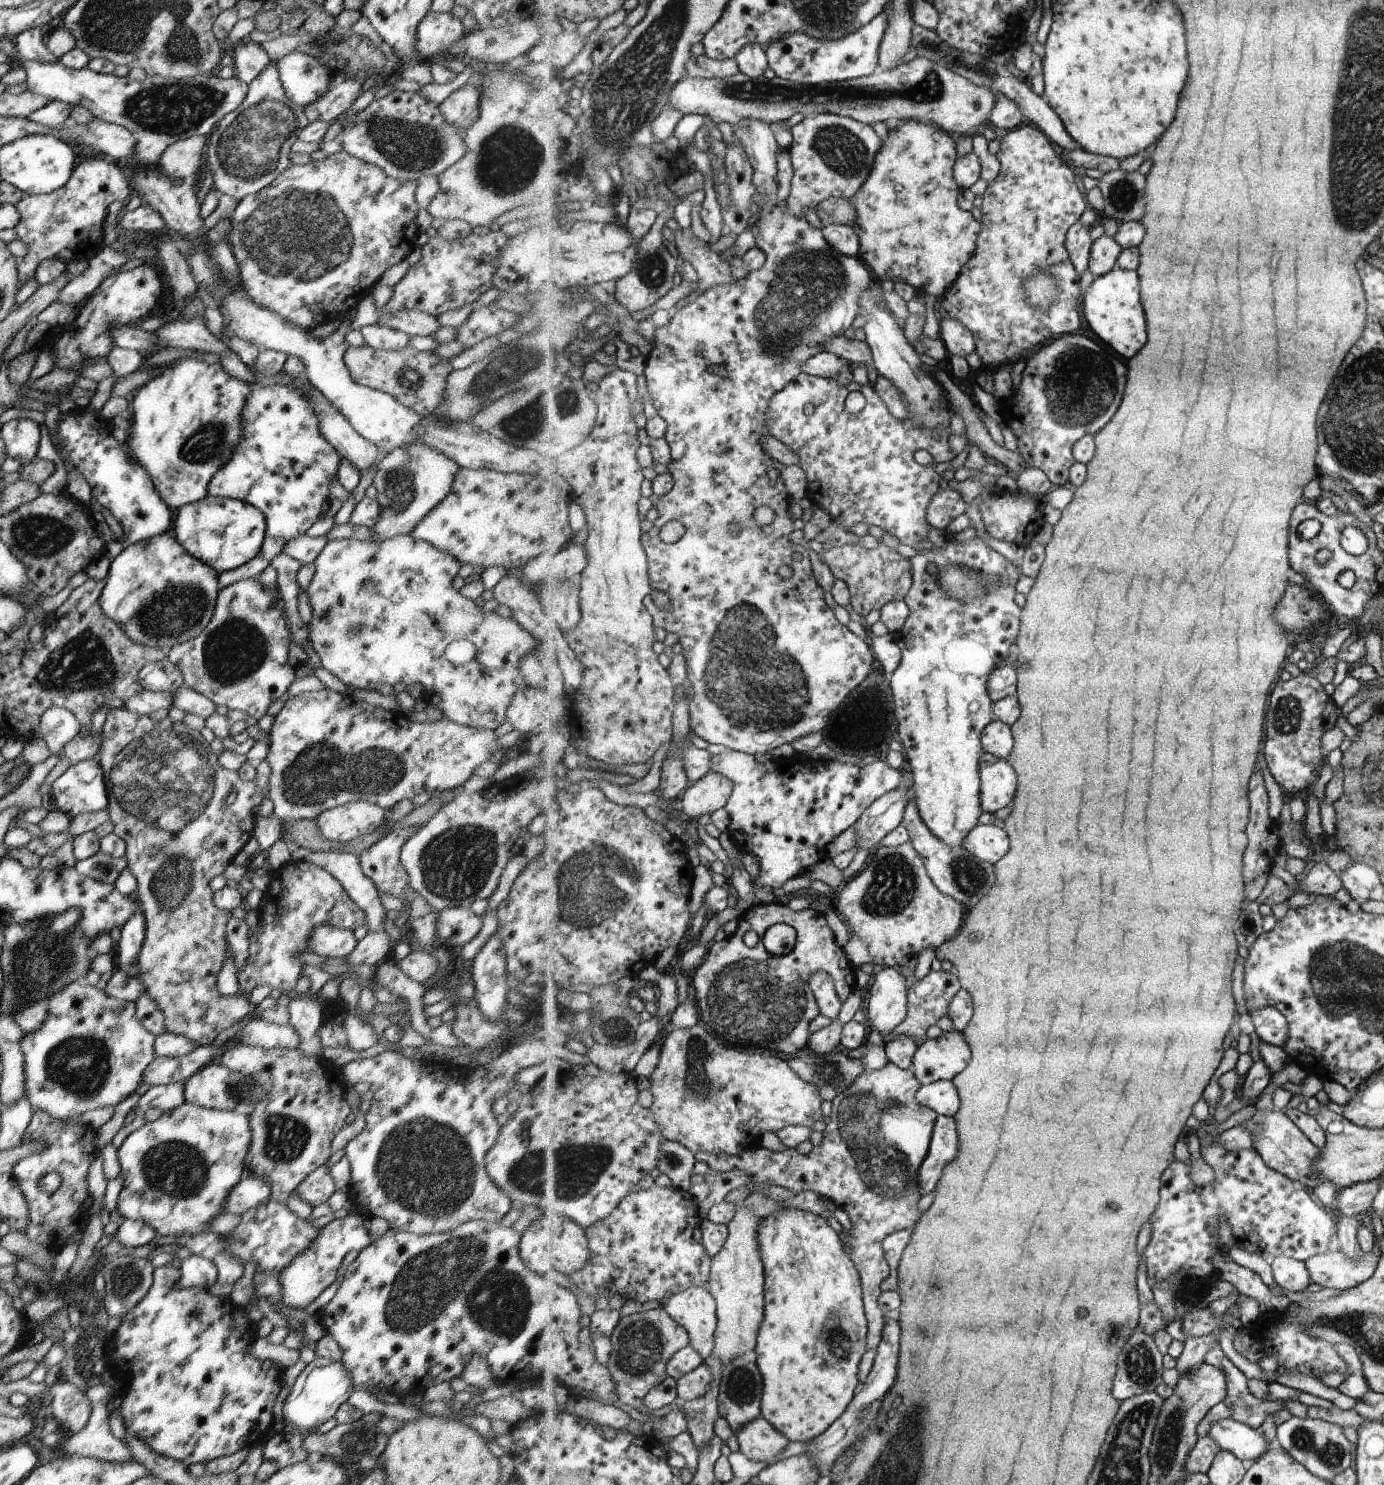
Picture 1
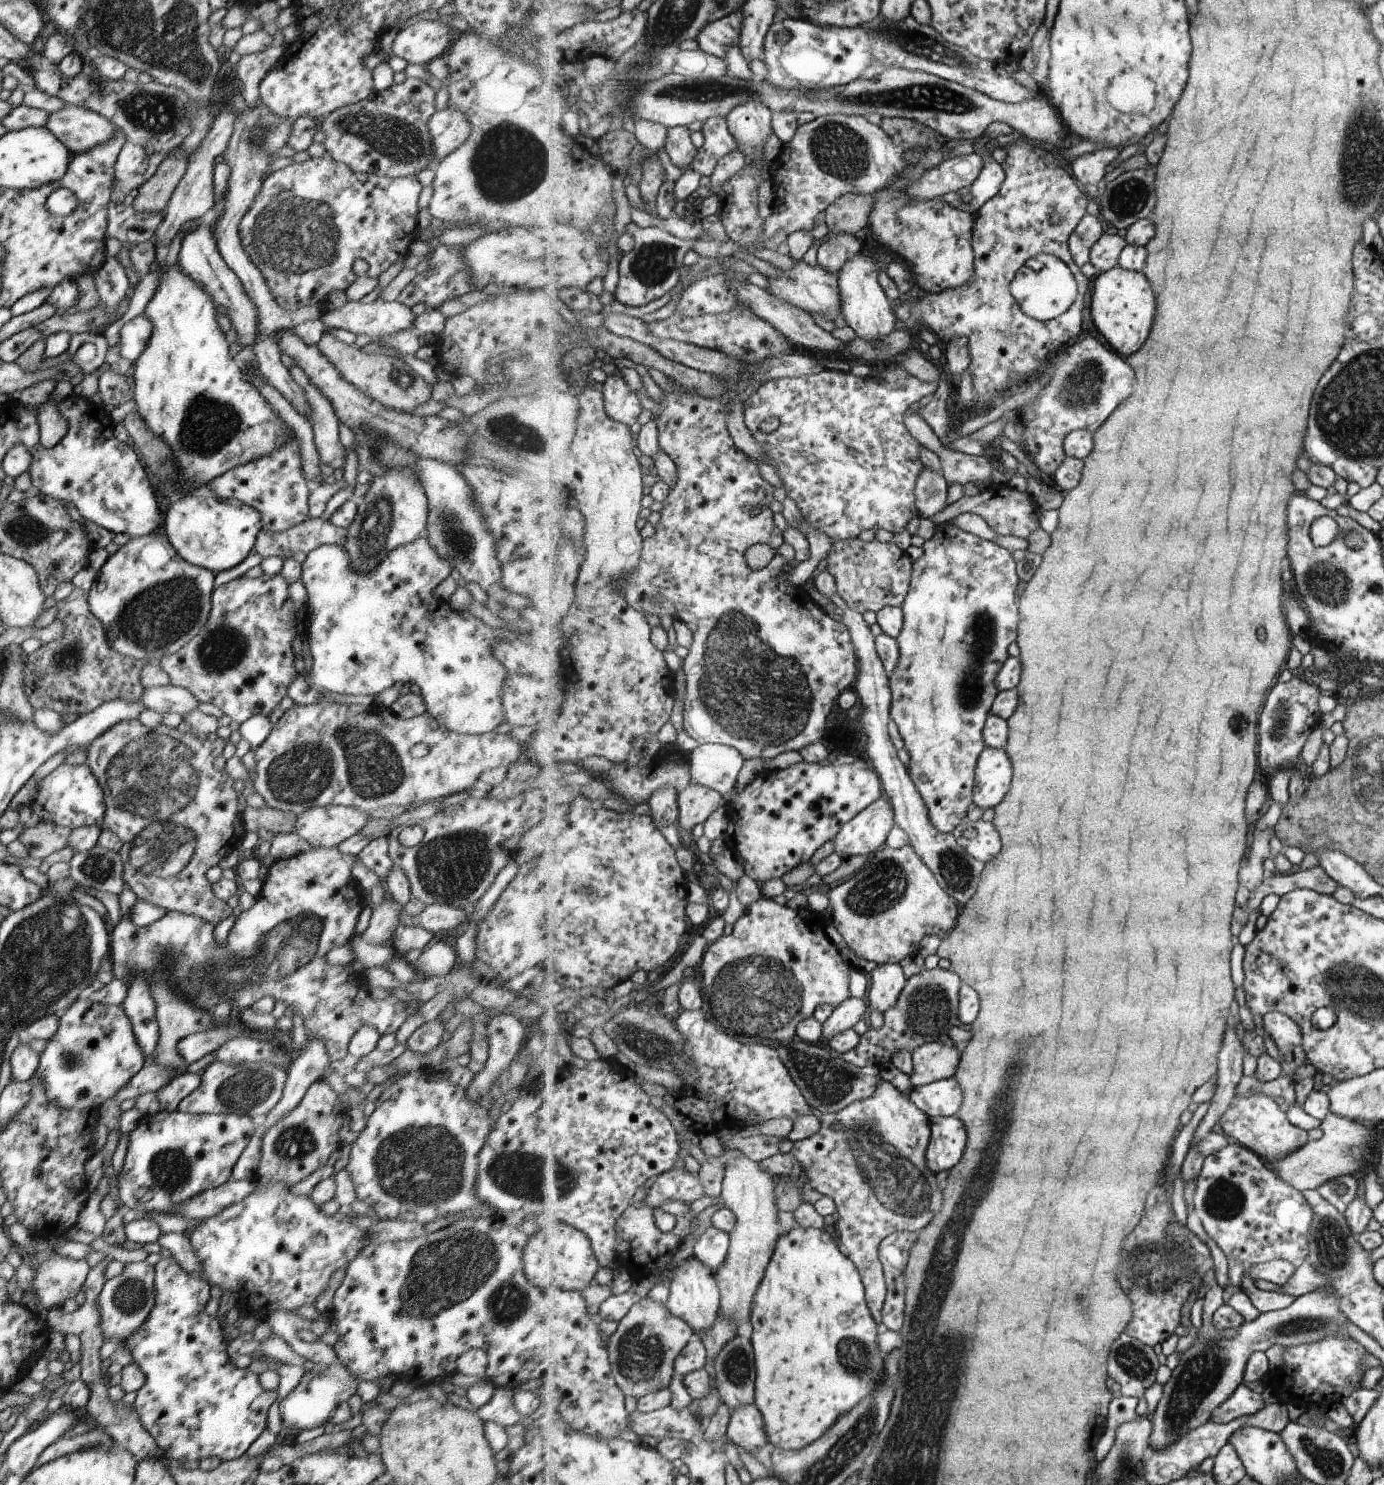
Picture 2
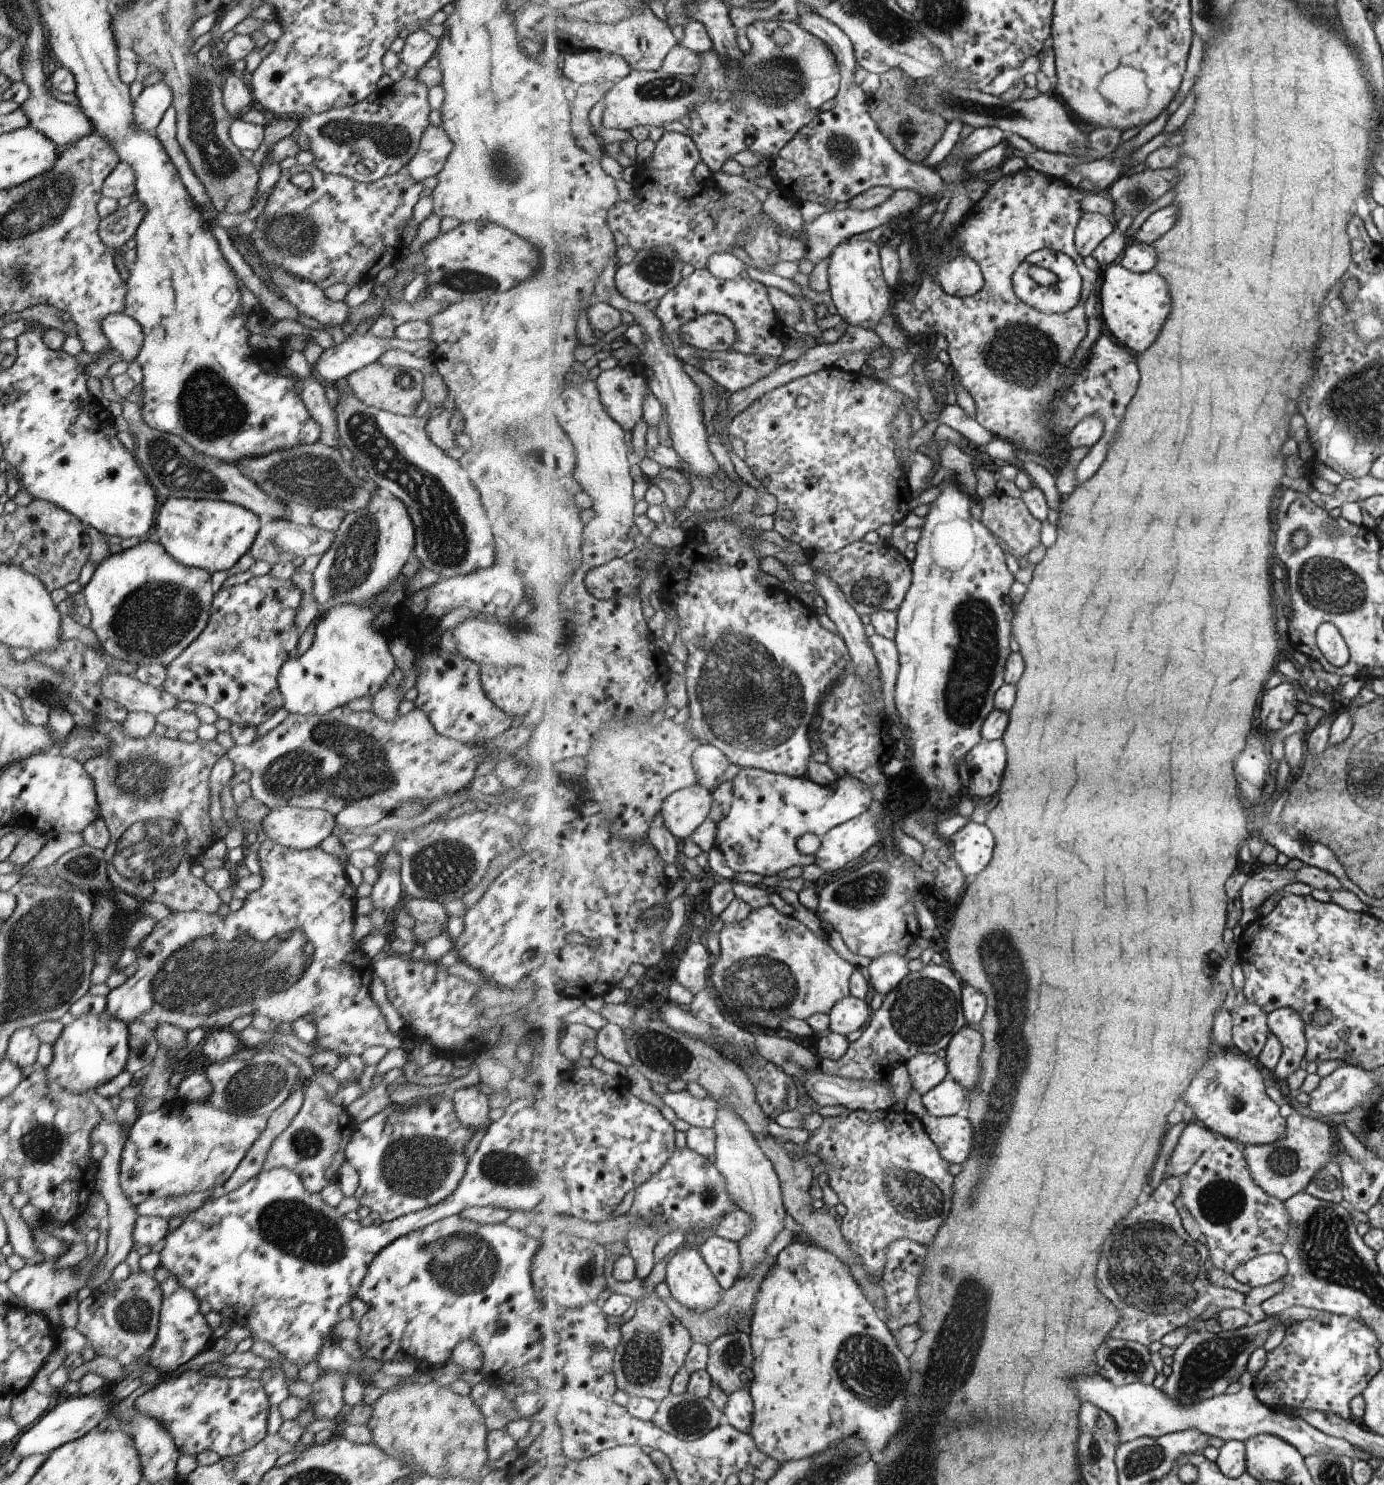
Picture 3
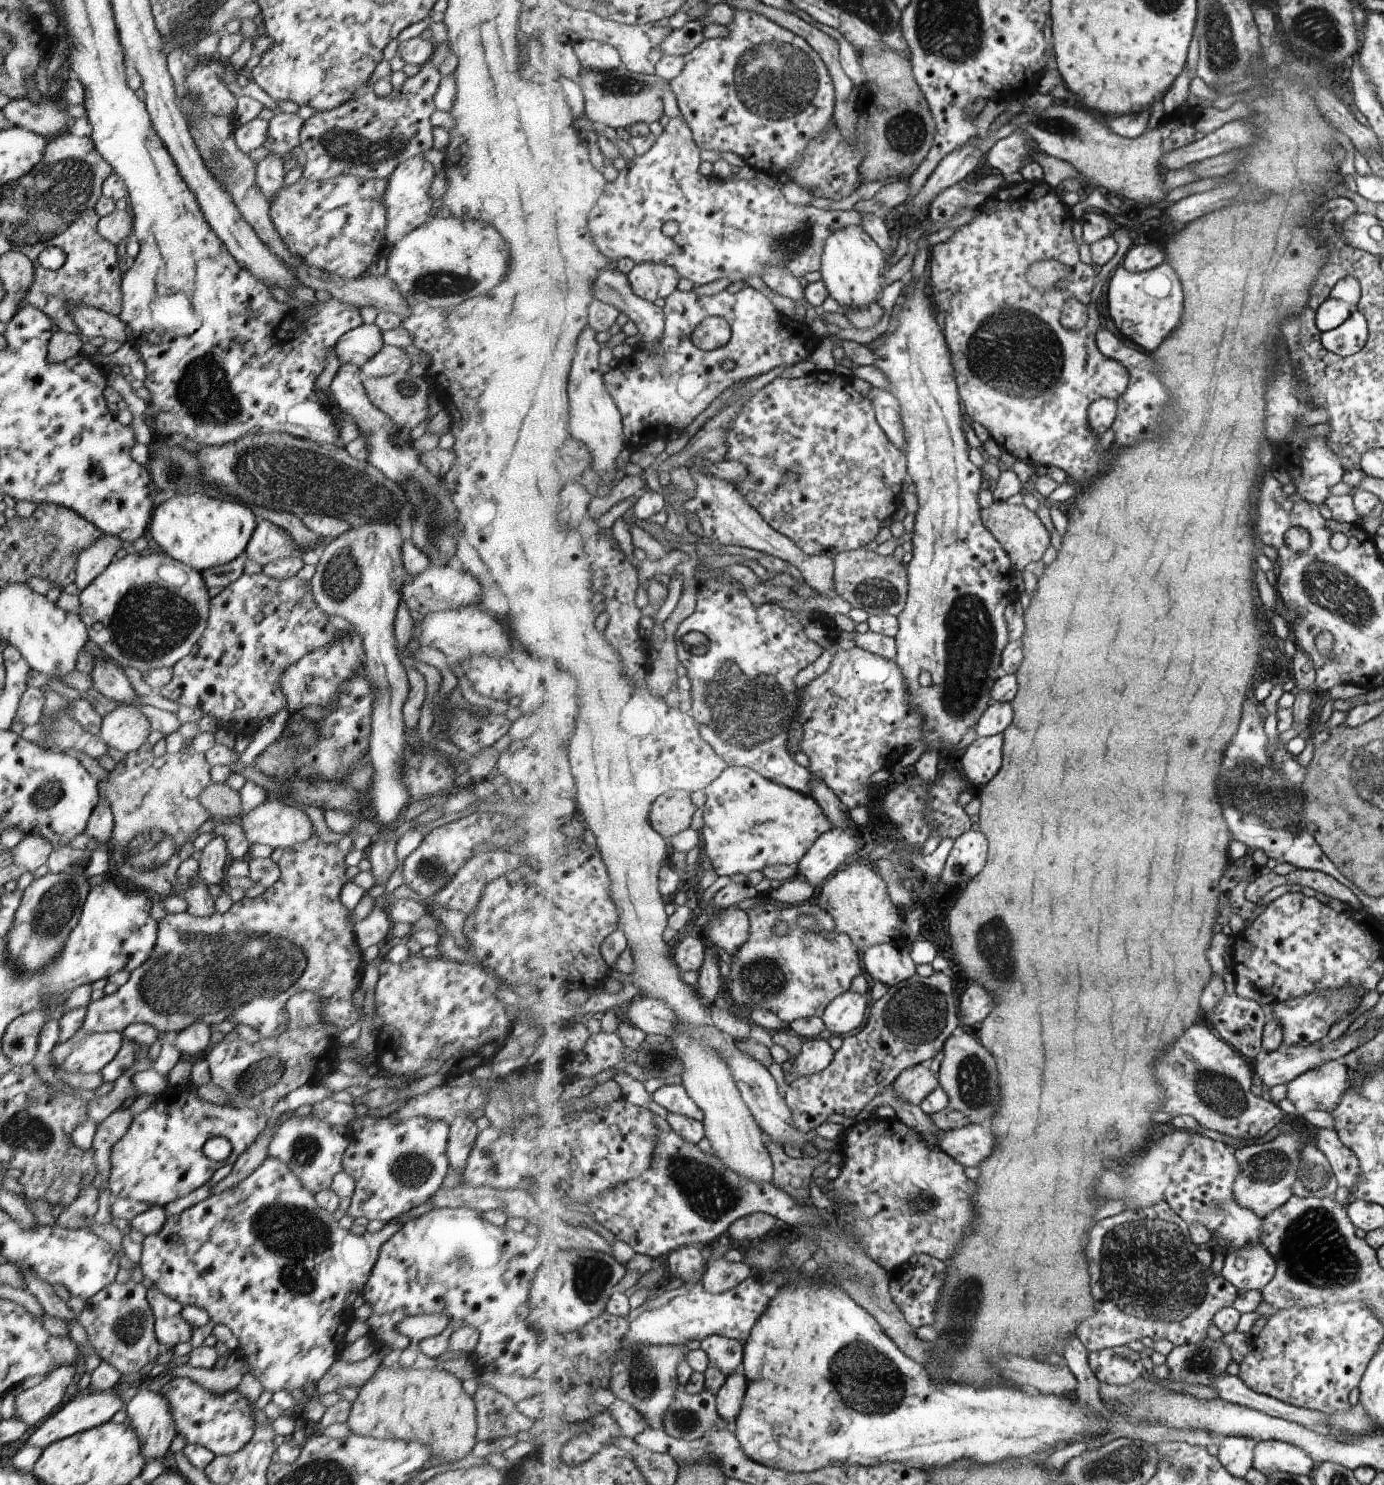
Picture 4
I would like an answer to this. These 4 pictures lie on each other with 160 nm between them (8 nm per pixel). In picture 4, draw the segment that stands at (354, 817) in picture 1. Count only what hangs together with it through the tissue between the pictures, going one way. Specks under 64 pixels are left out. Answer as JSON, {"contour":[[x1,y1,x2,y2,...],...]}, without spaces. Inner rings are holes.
{"contour":[[264,800,236,821,250,845,267,844,273,849,305,842,314,833,303,811,275,800]]}

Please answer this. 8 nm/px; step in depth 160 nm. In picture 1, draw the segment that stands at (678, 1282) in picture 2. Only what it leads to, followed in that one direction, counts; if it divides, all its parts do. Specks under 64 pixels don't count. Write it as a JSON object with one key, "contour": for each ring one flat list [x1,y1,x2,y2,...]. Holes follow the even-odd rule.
{"contour":[[689,1287,673,1295,665,1308,688,1330,690,1345,695,1347,706,1361,716,1348,716,1298,705,1287]]}

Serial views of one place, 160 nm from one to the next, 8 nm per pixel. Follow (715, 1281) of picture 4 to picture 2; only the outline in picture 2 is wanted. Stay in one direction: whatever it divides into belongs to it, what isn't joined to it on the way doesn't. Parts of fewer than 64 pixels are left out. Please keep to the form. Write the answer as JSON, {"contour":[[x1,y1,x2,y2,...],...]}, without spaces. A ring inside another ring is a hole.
{"contour":[[712,1224,695,1244,695,1258,715,1271,724,1261,729,1247,730,1234]]}

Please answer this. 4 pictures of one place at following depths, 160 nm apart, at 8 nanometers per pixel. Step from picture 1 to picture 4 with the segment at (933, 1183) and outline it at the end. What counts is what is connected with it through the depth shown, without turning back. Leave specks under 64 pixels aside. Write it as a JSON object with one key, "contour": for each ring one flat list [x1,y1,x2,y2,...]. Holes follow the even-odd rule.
{"contour":[[969,1123,960,1129,938,1132,938,1144,964,1167,979,1166,996,1149,996,1134,989,1126]]}

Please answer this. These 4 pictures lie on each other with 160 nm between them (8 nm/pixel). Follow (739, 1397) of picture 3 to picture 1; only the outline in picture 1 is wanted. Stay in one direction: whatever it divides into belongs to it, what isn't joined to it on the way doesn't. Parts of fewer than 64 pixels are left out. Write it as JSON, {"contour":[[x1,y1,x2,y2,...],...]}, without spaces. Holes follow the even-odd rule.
{"contour":[[763,1416,734,1434,747,1458,771,1464,785,1452,790,1441]]}

